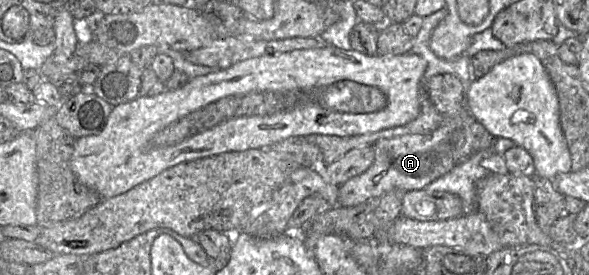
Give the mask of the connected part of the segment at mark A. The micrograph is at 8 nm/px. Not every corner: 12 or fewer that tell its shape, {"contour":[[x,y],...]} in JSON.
{"contour":[[452,74],[427,80],[442,115],[427,134],[375,142],[339,187],[352,207],[424,189],[495,137]]}

